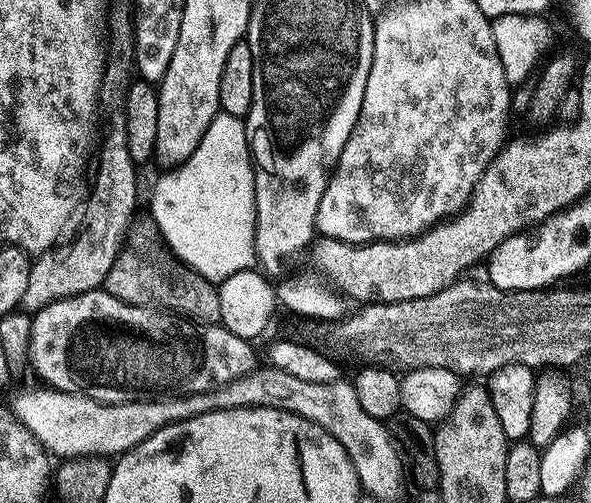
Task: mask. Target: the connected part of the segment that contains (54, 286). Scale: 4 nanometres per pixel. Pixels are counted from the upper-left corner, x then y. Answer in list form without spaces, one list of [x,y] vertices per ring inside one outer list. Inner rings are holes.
[[[123,113],[111,116],[110,130],[103,144],[101,141],[99,154],[96,180],[94,182],[93,179],[86,201],[70,216],[61,234],[63,241],[42,252],[31,263],[27,287],[20,303],[21,309],[27,313],[38,312],[54,300],[95,291],[105,281],[108,270],[121,251],[138,194],[138,168],[128,153],[126,117]]]

